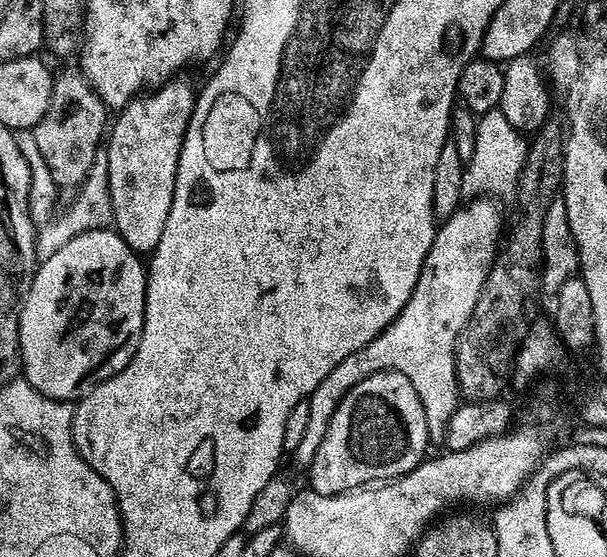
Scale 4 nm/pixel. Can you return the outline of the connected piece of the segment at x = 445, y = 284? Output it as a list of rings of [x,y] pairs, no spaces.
[[[476,199],[447,218],[441,227],[435,232],[432,251],[425,260],[424,271],[421,272],[416,291],[412,299],[406,305],[401,315],[368,347],[353,353],[321,384],[308,402],[307,413],[309,424],[302,439],[301,445],[295,448],[294,453],[306,453],[306,457],[318,454],[323,445],[323,439],[327,437],[330,424],[334,419],[335,412],[342,405],[351,390],[355,389],[360,382],[374,377],[378,373],[400,373],[404,375],[416,387],[421,402],[424,403],[425,417],[428,419],[428,429],[431,442],[437,446],[443,446],[451,420],[461,400],[461,392],[458,387],[457,352],[458,340],[464,330],[469,327],[479,309],[476,302],[480,285],[484,281],[486,269],[490,265],[496,237],[504,230],[502,215],[499,209],[490,199]]]

